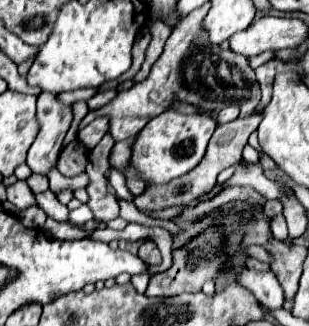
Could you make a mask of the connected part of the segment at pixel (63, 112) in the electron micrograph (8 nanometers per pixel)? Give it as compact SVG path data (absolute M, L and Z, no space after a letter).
M40 93L38 95L38 135L28 149L26 165L32 169L32 173L48 175L50 169L56 167L66 131L72 123L72 111L70 105L62 105L56 101L54 93Z

